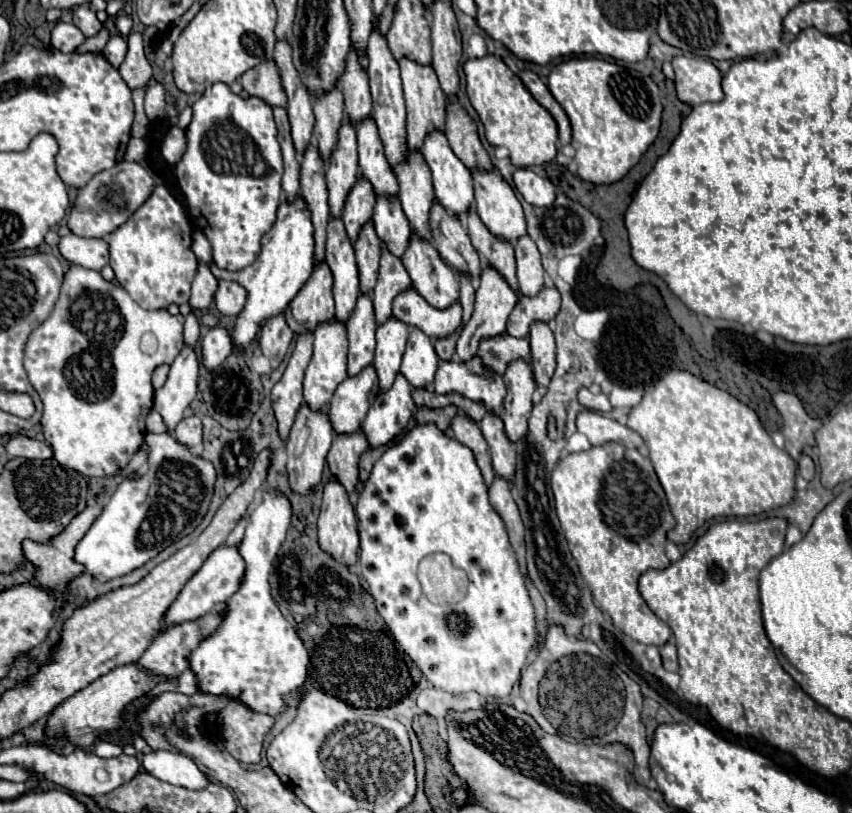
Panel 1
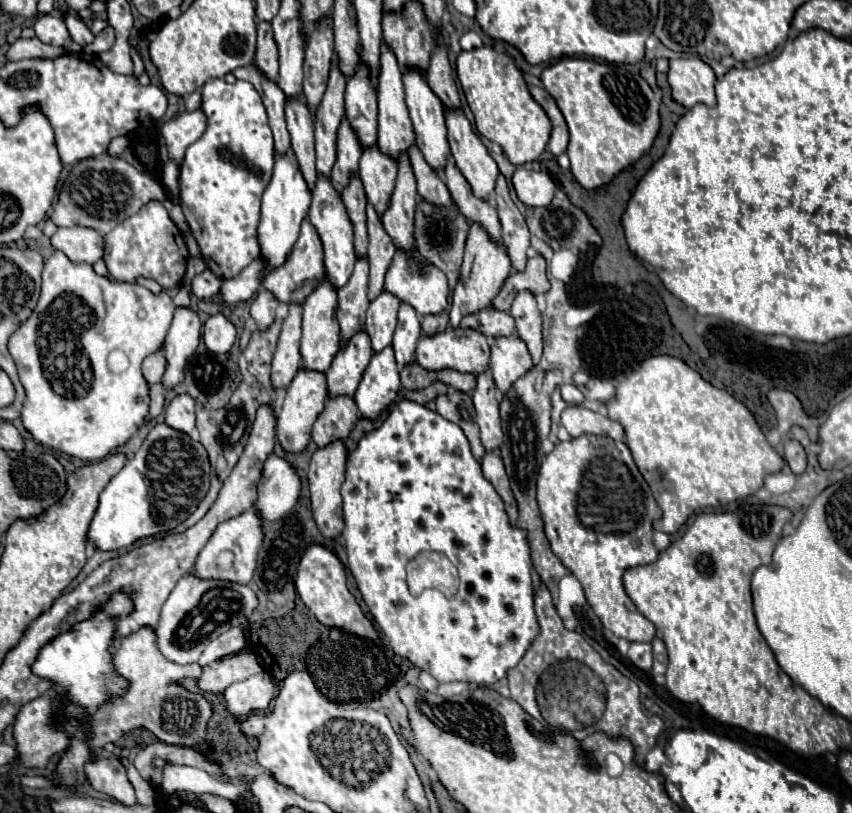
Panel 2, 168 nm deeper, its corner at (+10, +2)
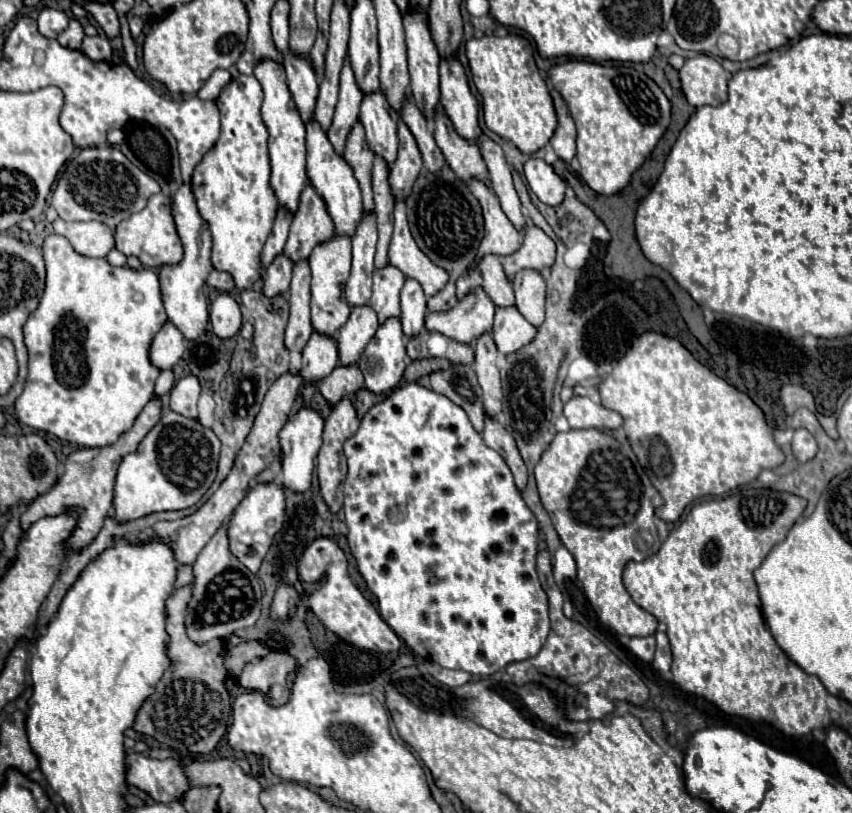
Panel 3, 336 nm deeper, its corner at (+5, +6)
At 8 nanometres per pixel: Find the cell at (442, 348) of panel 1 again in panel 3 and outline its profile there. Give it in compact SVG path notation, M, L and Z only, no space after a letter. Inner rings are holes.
M444 166L440 174L430 174L426 170L420 172L410 196L406 198L406 210L408 210L408 222L410 222L410 232L420 246L420 250L430 256L430 260L438 266L442 266L448 274L450 280L446 288L428 298L428 312L446 312L446 308L454 308L456 304L456 280L462 276L466 266L472 262L480 236L484 236L484 222L482 222L482 210L478 200L472 196L470 188L466 182L458 180L454 172ZM428 236L438 236L430 246L428 246Z

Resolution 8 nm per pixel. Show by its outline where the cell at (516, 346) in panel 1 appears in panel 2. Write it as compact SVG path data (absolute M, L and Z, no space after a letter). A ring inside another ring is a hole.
M493 306L483 308L475 314L463 316L461 326L463 328L481 328L481 332L485 332L485 336L489 336L489 338L515 334L515 320L511 318L511 314L503 312L503 310L495 310Z

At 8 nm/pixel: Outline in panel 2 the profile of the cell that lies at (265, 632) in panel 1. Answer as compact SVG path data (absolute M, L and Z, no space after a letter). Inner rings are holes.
M269 454L259 480L257 512L263 520L279 520L301 496L301 478L297 468L283 456Z

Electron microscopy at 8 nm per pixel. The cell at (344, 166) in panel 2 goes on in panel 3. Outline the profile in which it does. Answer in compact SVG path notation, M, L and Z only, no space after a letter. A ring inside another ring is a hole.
M346 62L342 68L342 74L340 74L340 98L336 104L334 122L328 132L328 140L340 156L344 156L350 128L354 128L354 124L358 122L360 104L362 104L362 92L358 90L350 64Z

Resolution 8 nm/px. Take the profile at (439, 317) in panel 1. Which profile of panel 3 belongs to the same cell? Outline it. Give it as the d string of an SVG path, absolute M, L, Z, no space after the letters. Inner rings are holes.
M402 202L394 208L394 236L388 250L390 264L394 264L406 278L418 280L426 298L436 296L448 282L448 272L438 268L414 242L408 220L406 220L406 206Z

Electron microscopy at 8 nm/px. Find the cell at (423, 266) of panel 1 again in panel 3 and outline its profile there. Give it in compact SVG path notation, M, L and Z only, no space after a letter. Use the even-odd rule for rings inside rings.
M398 122L398 140L398 158L394 162L394 168L390 170L390 190L396 202L404 202L406 196L410 196L410 188L414 186L414 180L422 170L422 156L412 132L404 122Z

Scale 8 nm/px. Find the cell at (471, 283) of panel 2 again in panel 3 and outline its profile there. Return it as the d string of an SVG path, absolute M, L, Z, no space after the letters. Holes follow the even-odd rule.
M472 180L470 192L478 198L484 214L484 238L478 248L478 256L468 266L468 270L474 270L478 266L478 260L482 260L482 256L494 254L502 258L502 256L510 256L510 252L516 252L518 244L522 244L522 236L502 212L498 198L492 190L488 190L482 182Z

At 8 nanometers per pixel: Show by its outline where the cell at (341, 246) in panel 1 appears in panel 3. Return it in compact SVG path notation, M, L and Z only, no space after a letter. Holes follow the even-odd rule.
M316 120L306 124L306 146L308 146L308 178L312 188L318 192L318 196L324 200L328 214L334 222L334 232L336 236L354 236L360 220L362 220L362 196L360 196L360 188L358 182L352 174L352 168L344 162L344 158L340 158L332 144L328 142L328 136L322 132L320 124Z

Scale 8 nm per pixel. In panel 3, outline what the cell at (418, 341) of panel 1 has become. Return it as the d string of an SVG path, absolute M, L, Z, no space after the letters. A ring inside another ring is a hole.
M406 280L402 292L400 292L400 306L402 306L402 330L404 336L418 336L418 332L424 332L424 318L426 318L426 296L416 280Z

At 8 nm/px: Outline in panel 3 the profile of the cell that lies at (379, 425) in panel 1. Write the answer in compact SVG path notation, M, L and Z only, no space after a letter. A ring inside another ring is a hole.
M398 318L386 320L362 354L358 368L362 368L366 388L374 394L384 394L392 390L408 364L404 334Z

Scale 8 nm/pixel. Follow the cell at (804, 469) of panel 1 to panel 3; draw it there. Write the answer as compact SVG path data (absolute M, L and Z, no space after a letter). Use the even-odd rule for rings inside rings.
M798 428L798 430L794 432L792 452L794 452L794 456L796 456L796 460L798 460L800 464L804 464L804 462L812 460L812 458L816 456L816 452L818 452L818 446L816 446L814 436L812 436L808 430Z

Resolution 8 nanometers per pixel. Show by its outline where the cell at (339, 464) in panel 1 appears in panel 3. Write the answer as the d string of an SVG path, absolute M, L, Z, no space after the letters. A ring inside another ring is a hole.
M338 366L328 378L322 380L320 392L330 408L334 408L344 398L354 398L354 394L364 388L364 378L358 366Z

